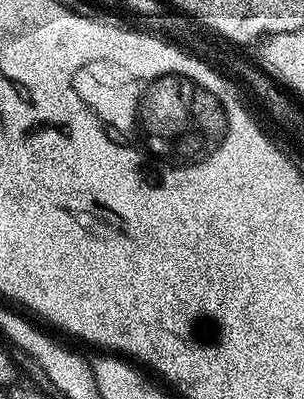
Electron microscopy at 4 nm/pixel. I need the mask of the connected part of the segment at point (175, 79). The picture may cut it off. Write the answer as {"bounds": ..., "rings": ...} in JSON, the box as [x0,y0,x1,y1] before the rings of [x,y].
{"bounds":[136,74,226,139],"rings":[[[176,74],[157,77],[146,86],[142,97],[138,100],[136,116],[142,125],[154,137],[182,137],[185,133],[207,133],[213,139],[221,138],[226,132],[226,112],[212,95],[212,91],[204,91],[192,79],[178,77]]]}

